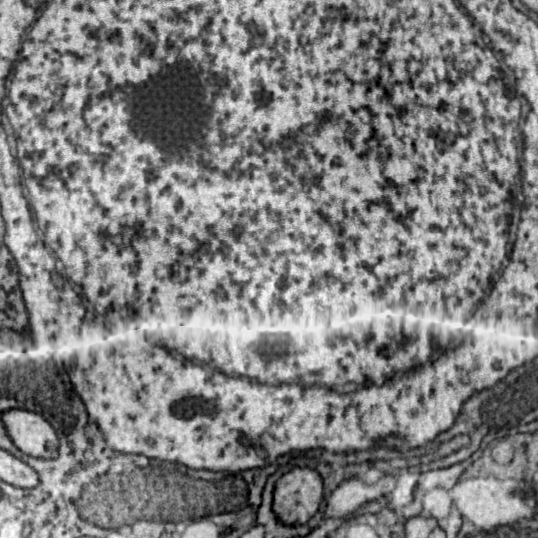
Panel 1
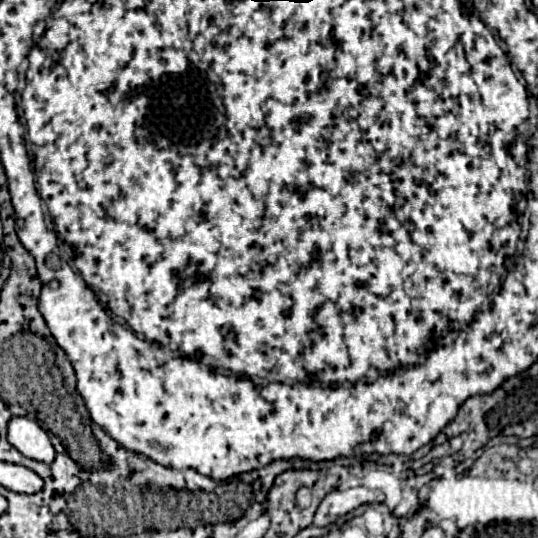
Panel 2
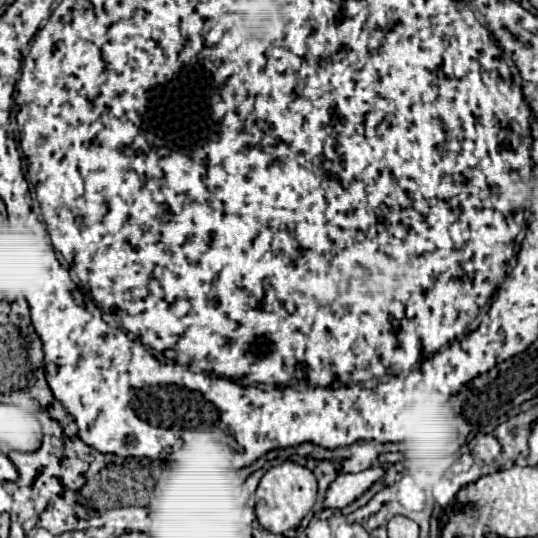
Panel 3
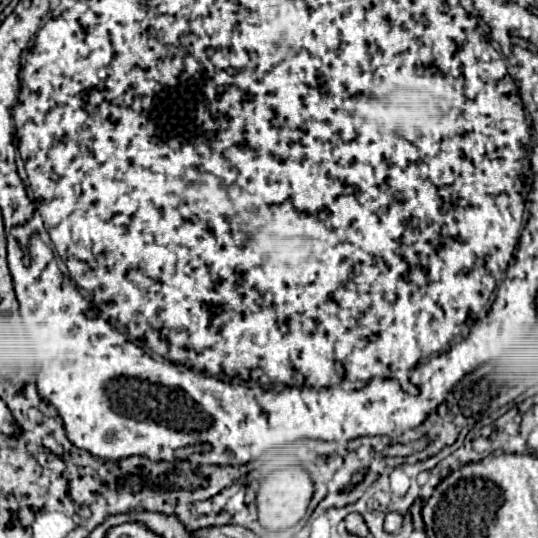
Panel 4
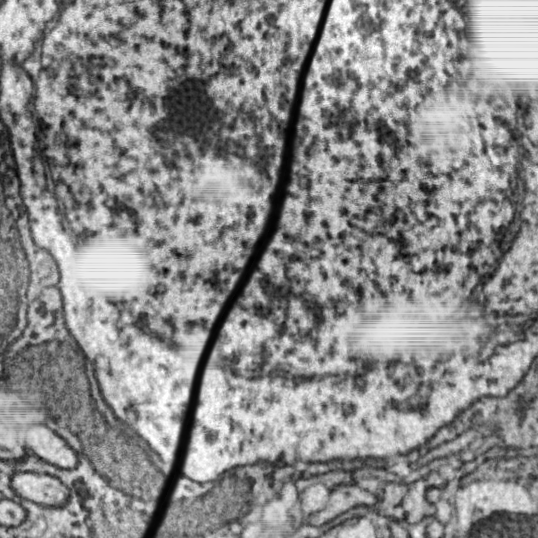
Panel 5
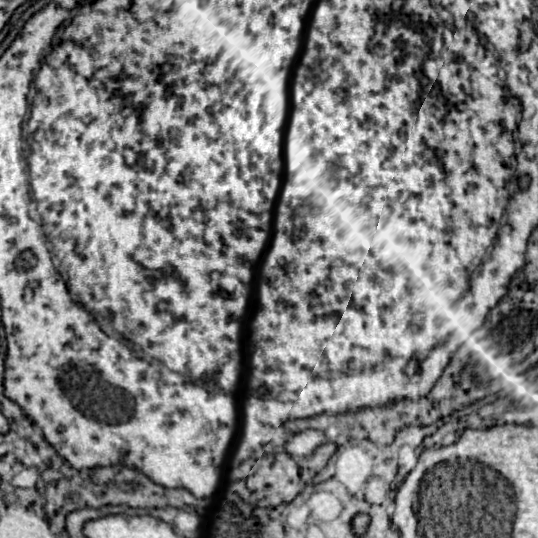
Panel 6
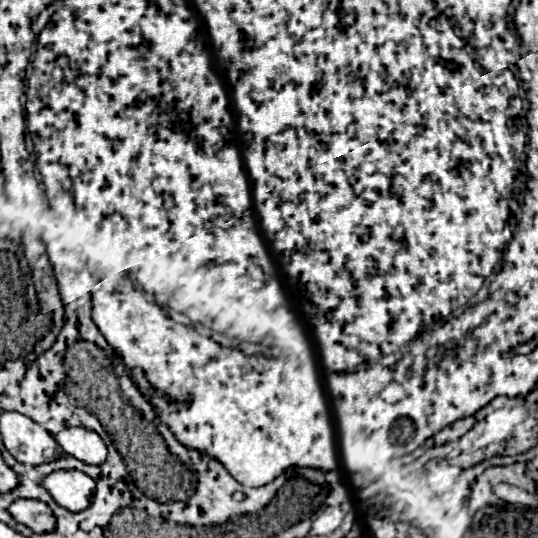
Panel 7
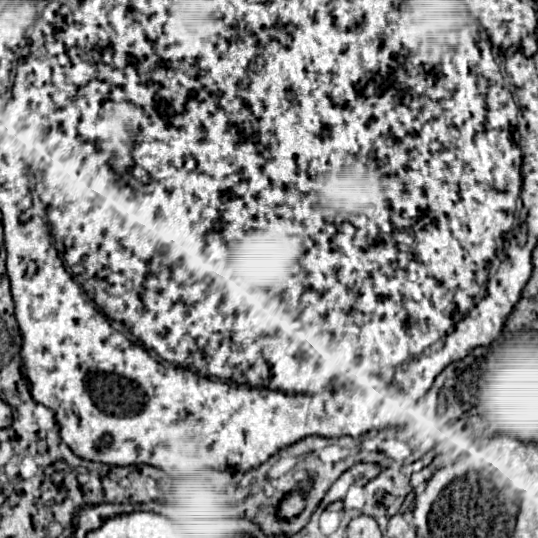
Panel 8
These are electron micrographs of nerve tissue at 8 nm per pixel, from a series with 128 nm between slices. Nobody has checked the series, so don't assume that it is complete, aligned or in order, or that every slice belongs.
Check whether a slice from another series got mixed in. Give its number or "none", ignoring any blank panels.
none

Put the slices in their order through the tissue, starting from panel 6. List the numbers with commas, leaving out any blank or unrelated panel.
6, 8, 4, 3, 1, 2, 5, 7

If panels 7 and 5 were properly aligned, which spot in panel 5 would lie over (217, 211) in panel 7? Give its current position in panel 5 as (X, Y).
(244, 217)

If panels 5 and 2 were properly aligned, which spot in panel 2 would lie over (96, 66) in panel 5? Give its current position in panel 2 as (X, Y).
(88, 64)

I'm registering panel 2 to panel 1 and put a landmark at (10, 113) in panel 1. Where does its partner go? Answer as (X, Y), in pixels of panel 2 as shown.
(19, 113)

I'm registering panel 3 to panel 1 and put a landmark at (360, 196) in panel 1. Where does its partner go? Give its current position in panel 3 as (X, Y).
(369, 196)

